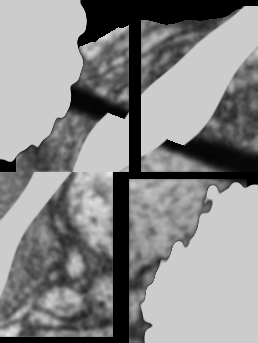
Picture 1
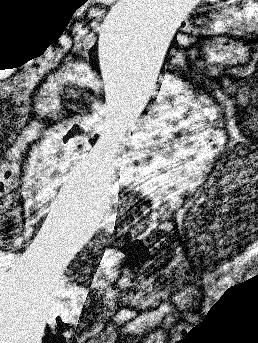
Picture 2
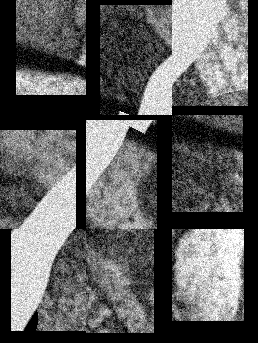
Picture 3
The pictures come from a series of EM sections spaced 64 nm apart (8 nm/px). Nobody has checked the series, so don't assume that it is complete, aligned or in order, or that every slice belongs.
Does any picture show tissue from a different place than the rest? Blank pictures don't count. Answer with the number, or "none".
none

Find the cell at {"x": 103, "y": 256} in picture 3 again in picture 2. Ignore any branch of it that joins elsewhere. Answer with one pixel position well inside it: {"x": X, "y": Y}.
{"x": 3, "y": 207}

